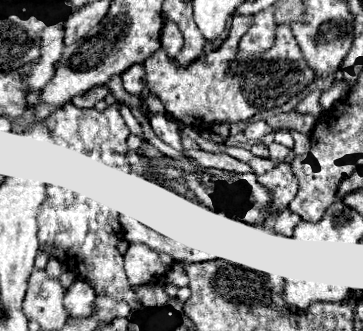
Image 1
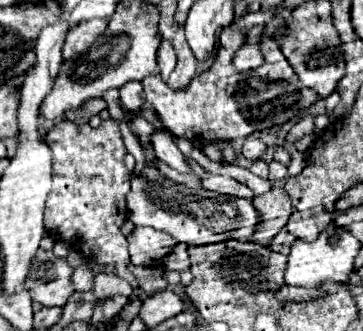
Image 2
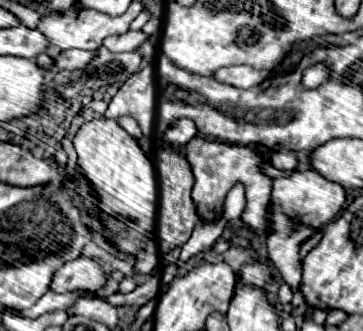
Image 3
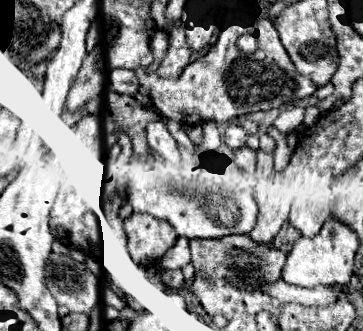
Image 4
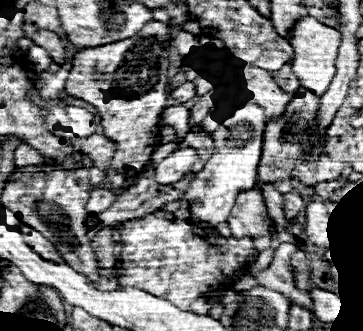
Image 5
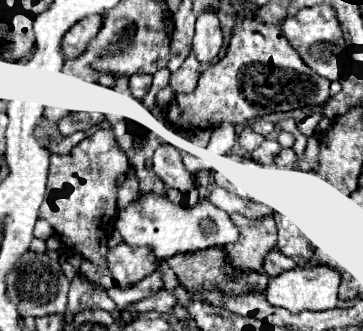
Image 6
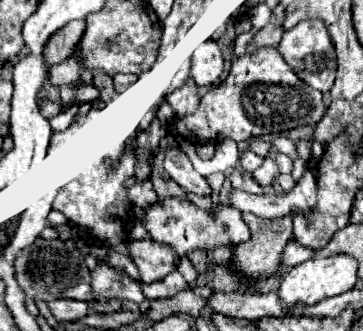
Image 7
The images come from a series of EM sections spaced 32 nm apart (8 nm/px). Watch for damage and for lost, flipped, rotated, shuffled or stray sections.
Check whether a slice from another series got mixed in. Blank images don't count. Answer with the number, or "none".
3

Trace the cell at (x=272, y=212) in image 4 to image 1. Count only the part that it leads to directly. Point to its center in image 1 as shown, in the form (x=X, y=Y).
(x=281, y=180)

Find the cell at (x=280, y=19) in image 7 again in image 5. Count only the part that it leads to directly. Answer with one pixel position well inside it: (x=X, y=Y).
(x=49, y=40)

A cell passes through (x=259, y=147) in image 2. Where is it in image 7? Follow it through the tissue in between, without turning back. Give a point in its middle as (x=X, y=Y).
(x=250, y=161)

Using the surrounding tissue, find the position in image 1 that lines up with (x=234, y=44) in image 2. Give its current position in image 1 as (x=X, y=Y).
(x=246, y=27)

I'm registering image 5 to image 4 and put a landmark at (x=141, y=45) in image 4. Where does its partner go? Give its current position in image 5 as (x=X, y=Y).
(x=67, y=180)

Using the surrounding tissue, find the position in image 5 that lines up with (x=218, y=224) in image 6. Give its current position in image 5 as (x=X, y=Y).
(x=241, y=124)

